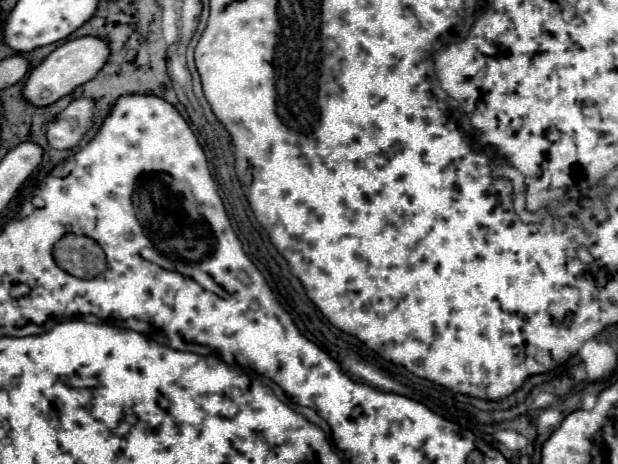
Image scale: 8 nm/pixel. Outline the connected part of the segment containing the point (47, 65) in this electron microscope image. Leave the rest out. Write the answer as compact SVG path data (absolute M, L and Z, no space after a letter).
M84 36L84 38L68 40L62 46L58 46L52 54L48 54L36 68L32 68L30 76L24 82L22 96L32 106L48 106L48 104L56 102L58 98L70 94L74 88L82 86L84 82L92 80L98 74L98 70L104 66L108 54L110 54L108 42L102 38Z

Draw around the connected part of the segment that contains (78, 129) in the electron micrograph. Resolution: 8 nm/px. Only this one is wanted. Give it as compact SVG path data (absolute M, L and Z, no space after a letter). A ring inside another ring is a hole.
M78 98L68 104L50 124L46 130L48 146L54 150L68 150L74 148L82 136L88 132L94 114L94 100Z

